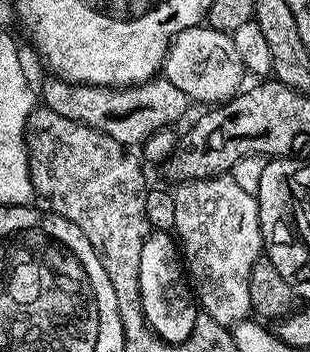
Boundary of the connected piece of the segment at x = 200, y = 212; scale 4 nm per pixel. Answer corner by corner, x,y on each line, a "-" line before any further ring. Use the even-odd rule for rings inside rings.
231,176
186,182
174,190
174,224
187,277
194,280
199,309
229,328
245,321
252,314
250,268
261,261
264,248
255,197
242,192

